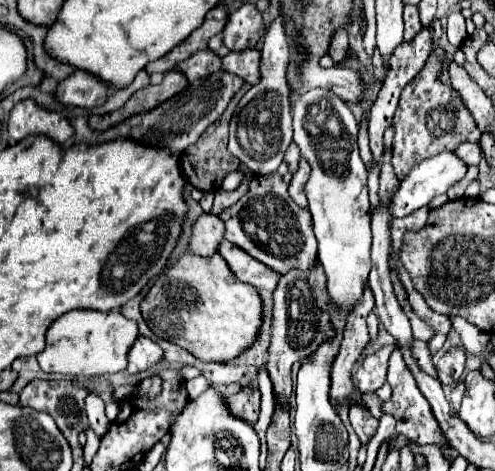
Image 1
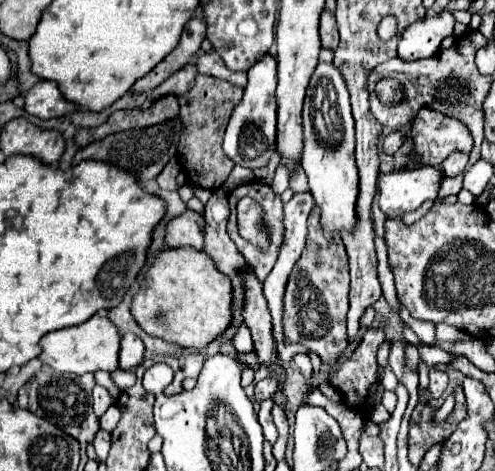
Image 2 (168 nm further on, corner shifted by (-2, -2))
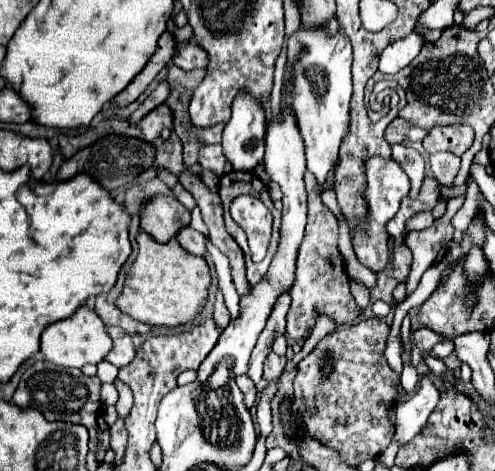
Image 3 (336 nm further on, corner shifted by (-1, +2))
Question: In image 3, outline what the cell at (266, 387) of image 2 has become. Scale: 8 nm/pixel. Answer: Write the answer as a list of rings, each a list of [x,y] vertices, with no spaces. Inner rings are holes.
[[[272,352],[264,362],[264,380],[276,380],[284,372],[284,366],[286,366],[286,358],[280,358]]]

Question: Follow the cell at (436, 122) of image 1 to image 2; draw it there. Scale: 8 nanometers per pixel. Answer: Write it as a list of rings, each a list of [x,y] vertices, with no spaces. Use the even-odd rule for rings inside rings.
[[[429,108],[419,110],[413,126],[411,140],[421,164],[441,164],[451,152],[469,154],[473,138],[467,126],[445,114],[437,114]]]

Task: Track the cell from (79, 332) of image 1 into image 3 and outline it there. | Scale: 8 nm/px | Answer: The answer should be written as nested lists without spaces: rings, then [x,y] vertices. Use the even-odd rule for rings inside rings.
[[[80,306],[80,310],[76,310],[76,314],[72,314],[70,318],[50,324],[40,338],[40,352],[44,354],[44,358],[60,366],[84,368],[86,364],[98,364],[106,358],[110,350],[112,350],[112,338],[108,336],[102,318],[88,306]]]

